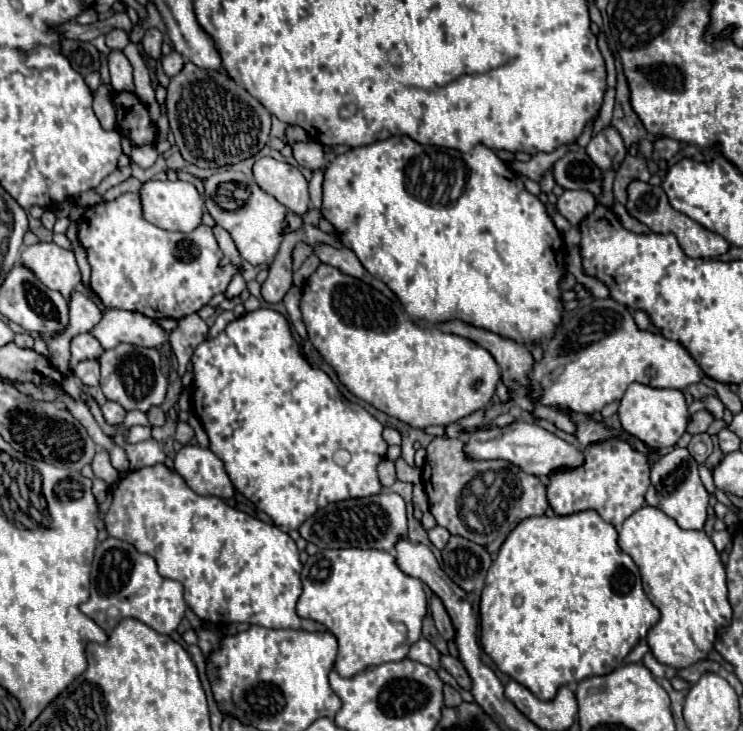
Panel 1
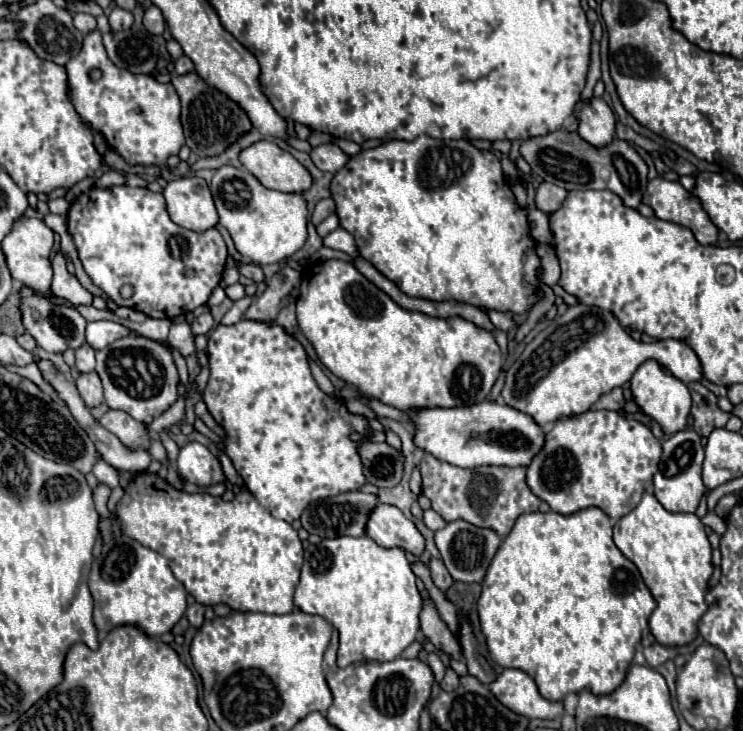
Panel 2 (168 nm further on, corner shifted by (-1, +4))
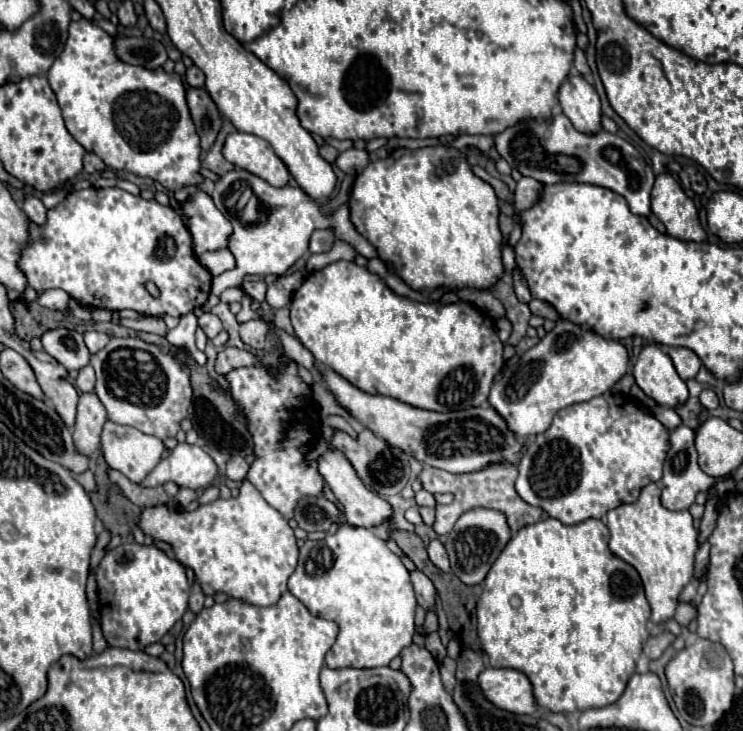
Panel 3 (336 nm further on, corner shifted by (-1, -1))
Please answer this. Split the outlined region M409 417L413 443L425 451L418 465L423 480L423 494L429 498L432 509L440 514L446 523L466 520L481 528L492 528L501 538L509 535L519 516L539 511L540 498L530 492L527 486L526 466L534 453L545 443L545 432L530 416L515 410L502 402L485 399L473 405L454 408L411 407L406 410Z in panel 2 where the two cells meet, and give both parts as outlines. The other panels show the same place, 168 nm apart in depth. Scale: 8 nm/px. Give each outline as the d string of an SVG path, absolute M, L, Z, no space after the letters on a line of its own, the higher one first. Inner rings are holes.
M485 399L473 405L462 405L454 408L421 408L411 407L406 410L409 417L413 443L425 453L435 456L441 462L453 464L458 468L478 467L526 467L529 466L534 453L545 443L545 432L534 423L530 416L515 410L502 402Z
M425 453L418 465L423 494L446 523L466 520L481 528L492 528L501 538L509 535L519 516L539 511L540 498L527 486L526 467L458 468Z

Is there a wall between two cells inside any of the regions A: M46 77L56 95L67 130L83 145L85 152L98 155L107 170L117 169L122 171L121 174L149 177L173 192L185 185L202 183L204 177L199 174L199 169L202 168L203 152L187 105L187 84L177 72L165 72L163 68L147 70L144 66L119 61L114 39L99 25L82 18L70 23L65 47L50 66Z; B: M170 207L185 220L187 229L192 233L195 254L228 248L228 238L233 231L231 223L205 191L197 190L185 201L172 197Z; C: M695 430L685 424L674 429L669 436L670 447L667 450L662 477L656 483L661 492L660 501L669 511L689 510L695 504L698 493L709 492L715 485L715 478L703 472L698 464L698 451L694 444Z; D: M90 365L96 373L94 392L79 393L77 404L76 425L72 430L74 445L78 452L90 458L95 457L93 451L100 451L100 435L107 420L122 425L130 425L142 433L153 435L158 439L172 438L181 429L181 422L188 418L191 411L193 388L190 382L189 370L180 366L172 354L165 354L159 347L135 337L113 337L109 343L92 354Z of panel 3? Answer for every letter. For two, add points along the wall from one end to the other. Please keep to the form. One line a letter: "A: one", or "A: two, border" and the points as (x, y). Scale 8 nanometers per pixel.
A: one
B: one
C: one
D: two, border (94, 392), (103, 405), (108, 419)

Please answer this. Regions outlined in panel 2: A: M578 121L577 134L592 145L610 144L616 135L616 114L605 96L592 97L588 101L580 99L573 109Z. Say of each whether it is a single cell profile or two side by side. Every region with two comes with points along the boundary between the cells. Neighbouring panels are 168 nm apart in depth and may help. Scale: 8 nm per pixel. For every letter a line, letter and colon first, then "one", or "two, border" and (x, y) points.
A: one

